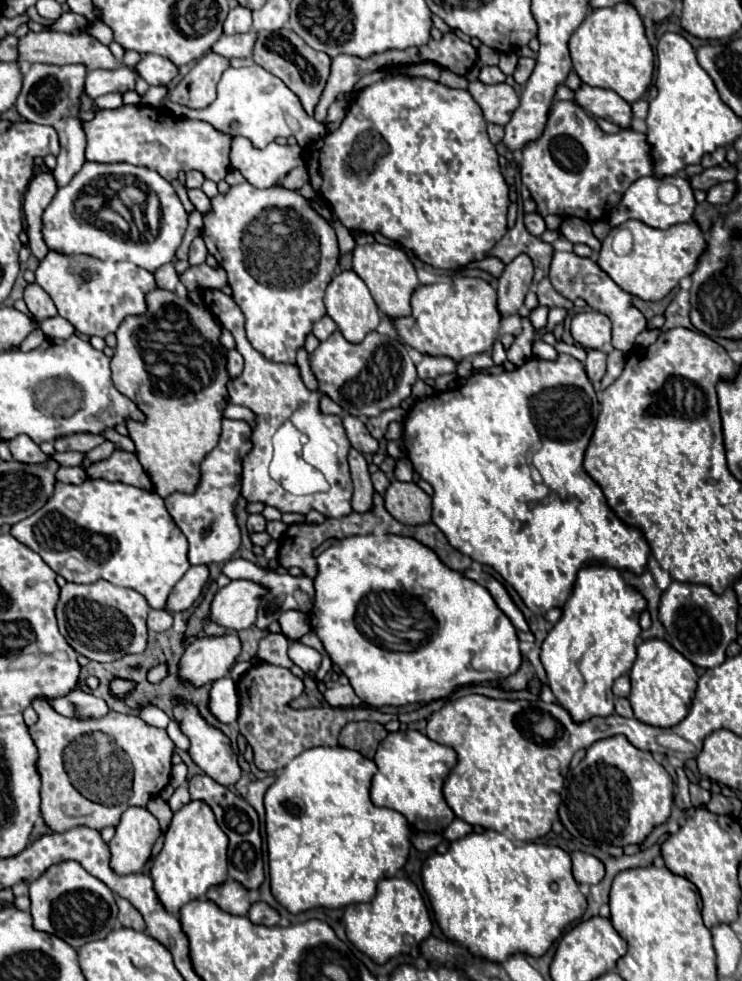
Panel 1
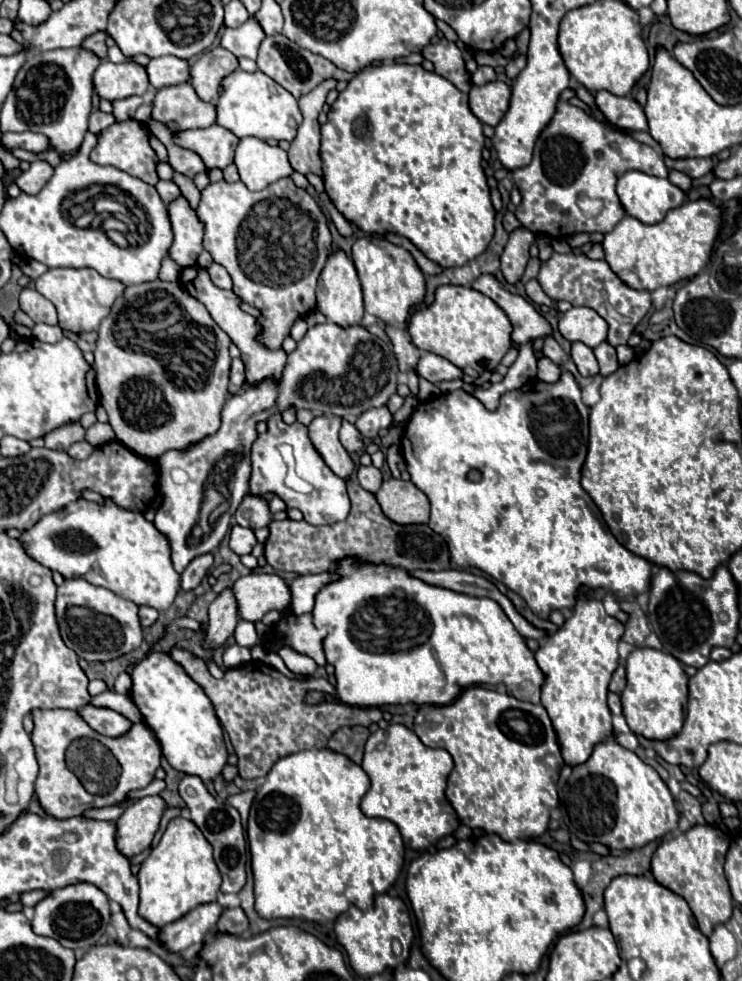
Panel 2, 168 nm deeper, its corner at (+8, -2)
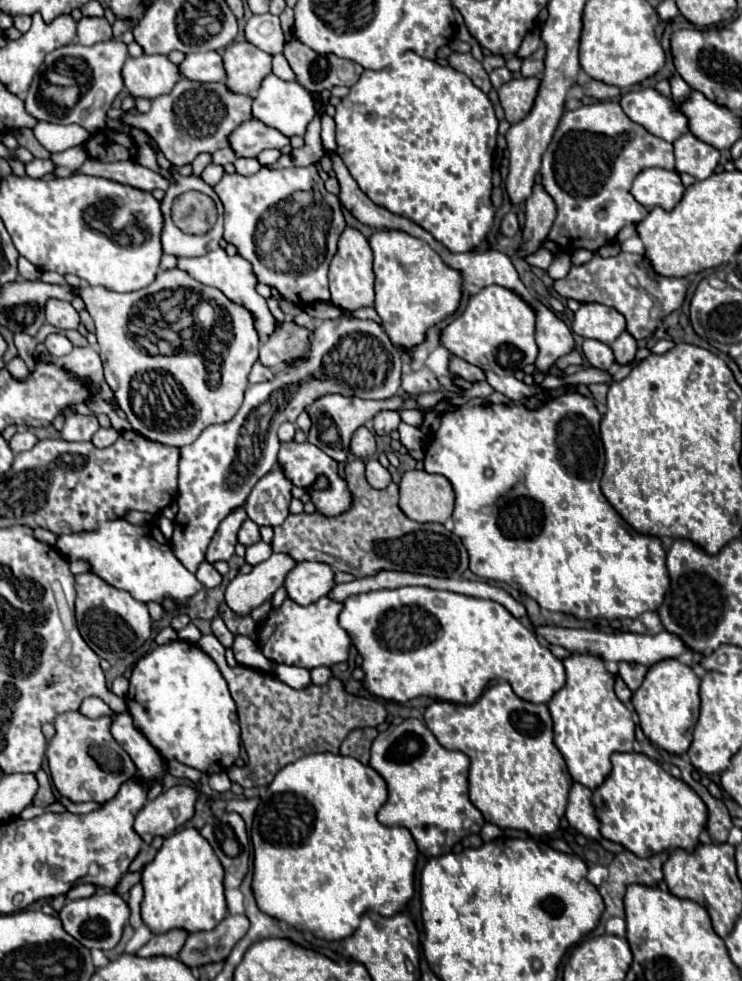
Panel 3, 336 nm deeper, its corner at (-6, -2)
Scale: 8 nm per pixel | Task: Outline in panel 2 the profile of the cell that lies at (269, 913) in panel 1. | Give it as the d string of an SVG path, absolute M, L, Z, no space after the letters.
M240 907L234 909L224 909L220 915L220 921L216 925L218 933L232 933L232 935L242 935L248 931L248 917Z

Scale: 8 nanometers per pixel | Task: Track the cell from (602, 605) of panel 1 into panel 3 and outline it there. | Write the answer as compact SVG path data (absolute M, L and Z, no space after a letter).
M570 653L564 659L568 681L554 693L548 703L554 721L554 743L566 759L568 771L574 781L586 785L588 789L598 787L610 773L610 755L616 751L634 751L634 729L636 723L632 713L614 693L616 673L608 671L600 655L590 653Z

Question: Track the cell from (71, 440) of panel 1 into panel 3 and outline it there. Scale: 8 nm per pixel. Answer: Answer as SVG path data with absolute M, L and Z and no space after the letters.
M74 413L74 415L66 417L66 423L64 423L60 437L64 441L90 441L98 429L100 429L100 425L94 415L86 417L86 415Z

